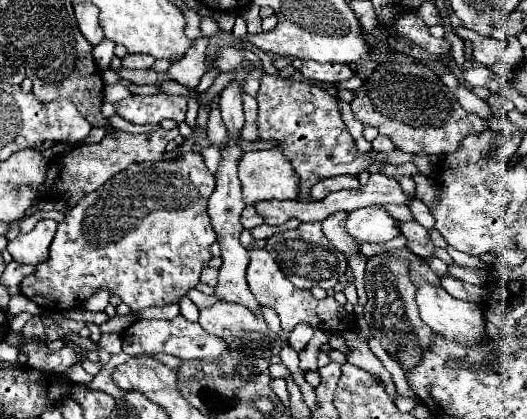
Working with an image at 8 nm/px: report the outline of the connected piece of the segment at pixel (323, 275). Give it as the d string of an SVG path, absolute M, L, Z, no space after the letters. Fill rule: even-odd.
M301 223L293 231L285 231L269 237L267 251L273 255L273 259L277 259L277 265L283 271L283 275L299 289L311 289L315 285L323 289L331 289L333 285L337 285L339 277L347 269L345 255L339 253L329 243L329 239L323 235L321 223Z

